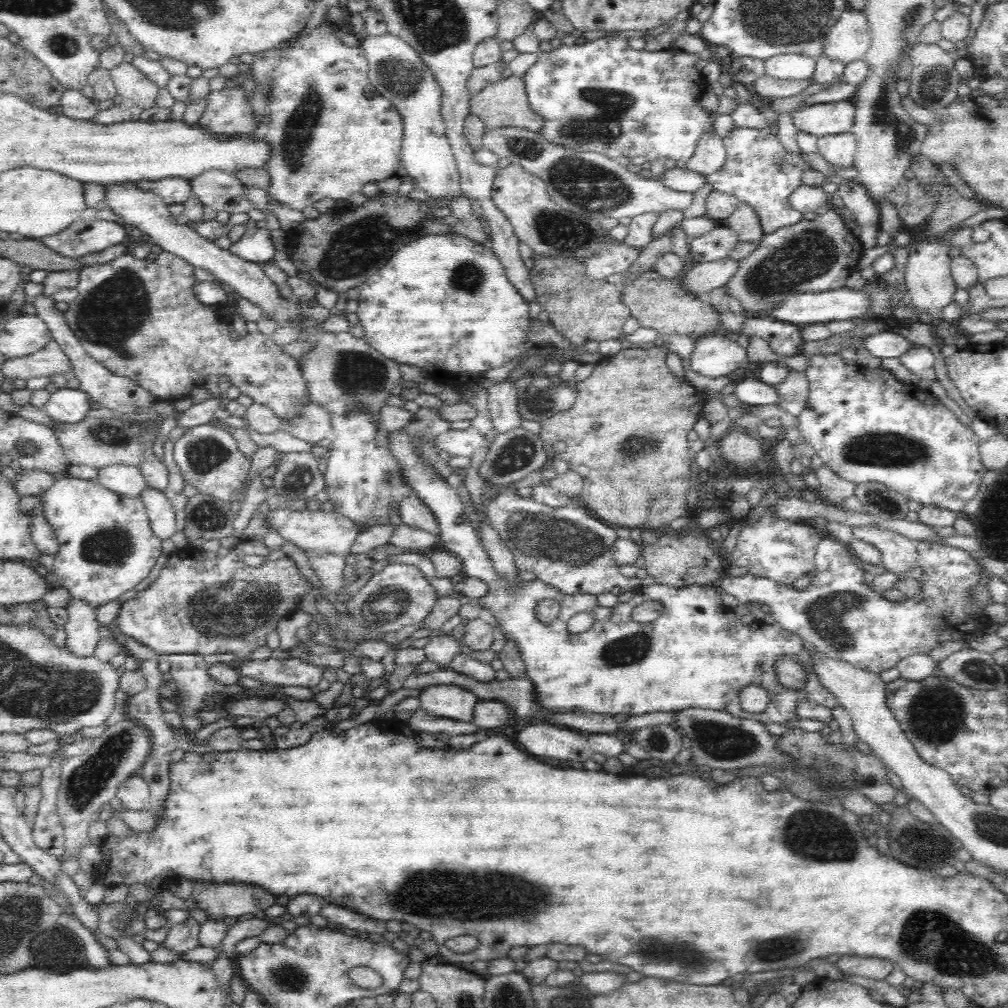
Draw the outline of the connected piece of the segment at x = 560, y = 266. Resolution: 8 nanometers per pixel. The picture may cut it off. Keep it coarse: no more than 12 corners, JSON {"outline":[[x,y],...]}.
{"outline":[[533,255],[530,281],[573,346],[621,339],[621,288]]}

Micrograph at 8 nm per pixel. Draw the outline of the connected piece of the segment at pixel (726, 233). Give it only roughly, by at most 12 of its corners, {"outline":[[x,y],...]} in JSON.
{"outline":[[717,226],[688,245],[696,263],[727,258],[739,244],[730,227]]}

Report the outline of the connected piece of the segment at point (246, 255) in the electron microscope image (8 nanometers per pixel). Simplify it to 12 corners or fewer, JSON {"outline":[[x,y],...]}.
{"outline":[[247,227],[228,251],[245,262],[272,263],[277,252],[267,227]]}

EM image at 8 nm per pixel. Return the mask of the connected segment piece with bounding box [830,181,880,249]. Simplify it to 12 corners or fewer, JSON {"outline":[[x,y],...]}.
{"outline":[[856,181],[830,188],[861,228],[863,249],[877,246],[879,211]]}

